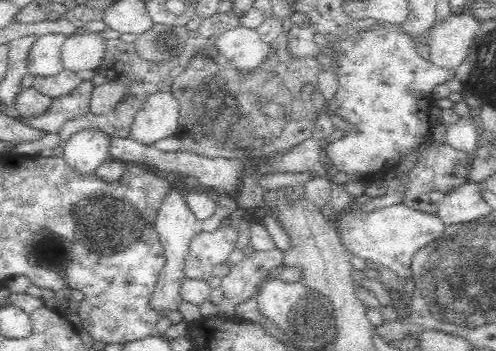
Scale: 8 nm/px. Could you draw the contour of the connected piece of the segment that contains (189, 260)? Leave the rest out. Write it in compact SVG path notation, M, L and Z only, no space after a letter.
M221 224L214 232L200 231L189 241L184 255L184 277L208 283L212 269L228 260L238 238L235 228Z

